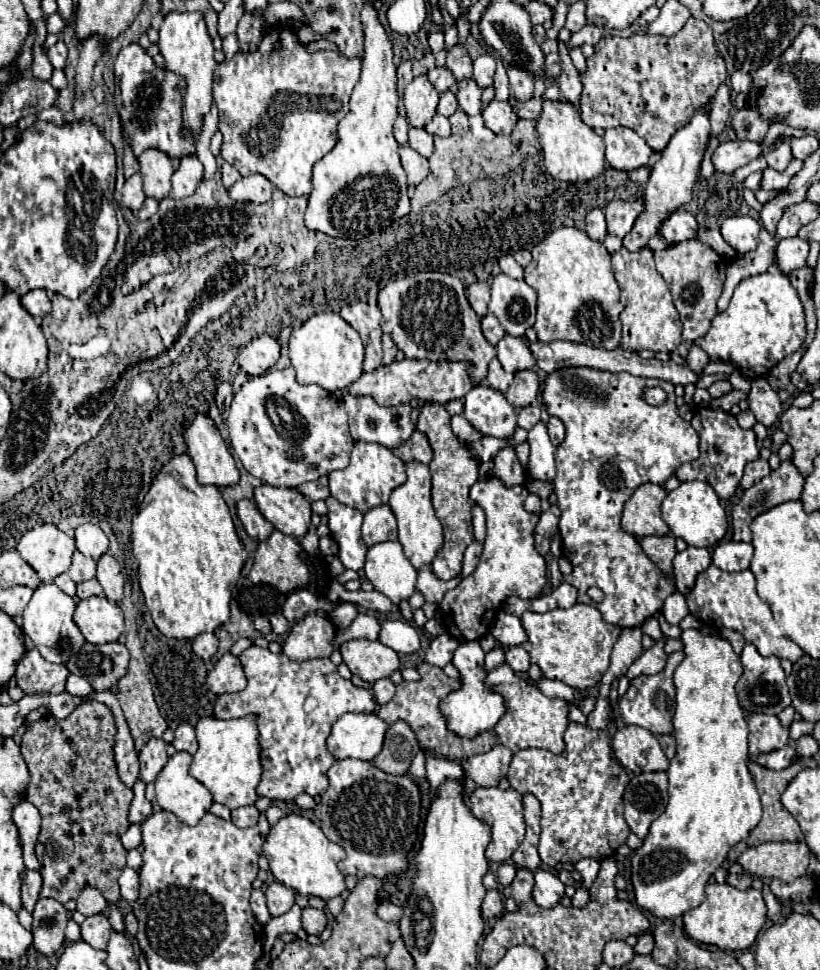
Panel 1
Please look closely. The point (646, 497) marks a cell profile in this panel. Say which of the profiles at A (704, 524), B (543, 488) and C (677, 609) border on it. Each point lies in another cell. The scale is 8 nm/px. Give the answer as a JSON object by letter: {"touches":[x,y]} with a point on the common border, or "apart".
{"A":{"touches":[661,515]},"B":"apart","C":"apart"}

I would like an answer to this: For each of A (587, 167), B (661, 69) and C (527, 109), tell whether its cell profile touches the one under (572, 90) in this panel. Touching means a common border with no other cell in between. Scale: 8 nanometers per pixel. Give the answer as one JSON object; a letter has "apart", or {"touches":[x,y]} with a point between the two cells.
{"A":{"touches":[570,102]},"B":{"touches":[581,89]},"C":"apart"}

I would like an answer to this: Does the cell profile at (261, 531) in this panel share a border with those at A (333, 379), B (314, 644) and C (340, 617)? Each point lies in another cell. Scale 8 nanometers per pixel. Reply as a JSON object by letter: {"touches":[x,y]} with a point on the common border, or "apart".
{"A":"apart","B":"apart","C":"apart"}

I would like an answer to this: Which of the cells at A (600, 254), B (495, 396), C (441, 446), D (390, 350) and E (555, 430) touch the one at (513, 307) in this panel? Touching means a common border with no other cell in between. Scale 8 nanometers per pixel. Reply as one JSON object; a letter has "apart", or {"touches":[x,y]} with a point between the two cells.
{"A":{"touches":[536,299]},"B":"apart","C":"apart","D":"apart","E":"apart"}

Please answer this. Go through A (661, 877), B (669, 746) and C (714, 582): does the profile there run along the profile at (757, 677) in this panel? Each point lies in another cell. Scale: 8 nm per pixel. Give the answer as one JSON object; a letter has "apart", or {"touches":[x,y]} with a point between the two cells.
{"A":{"touches":[735,685]},"B":"apart","C":{"touches":[761,653]}}

